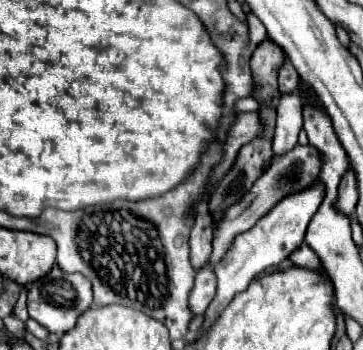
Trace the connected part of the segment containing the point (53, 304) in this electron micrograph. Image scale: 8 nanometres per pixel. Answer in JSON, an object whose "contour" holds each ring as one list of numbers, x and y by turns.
{"contour":[[53,268,49,272,49,276,31,284,27,306,29,306,29,316,33,320,37,320,41,326,45,326,51,334,63,334,75,326,77,318,91,306,91,302,93,302,91,282,85,276,65,274,59,268]]}

